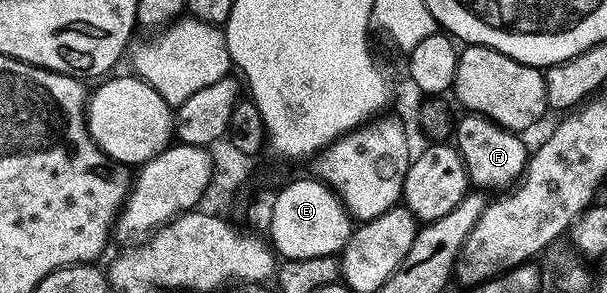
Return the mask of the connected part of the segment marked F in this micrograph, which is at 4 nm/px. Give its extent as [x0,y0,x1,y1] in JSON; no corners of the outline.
[453,114,529,189]

